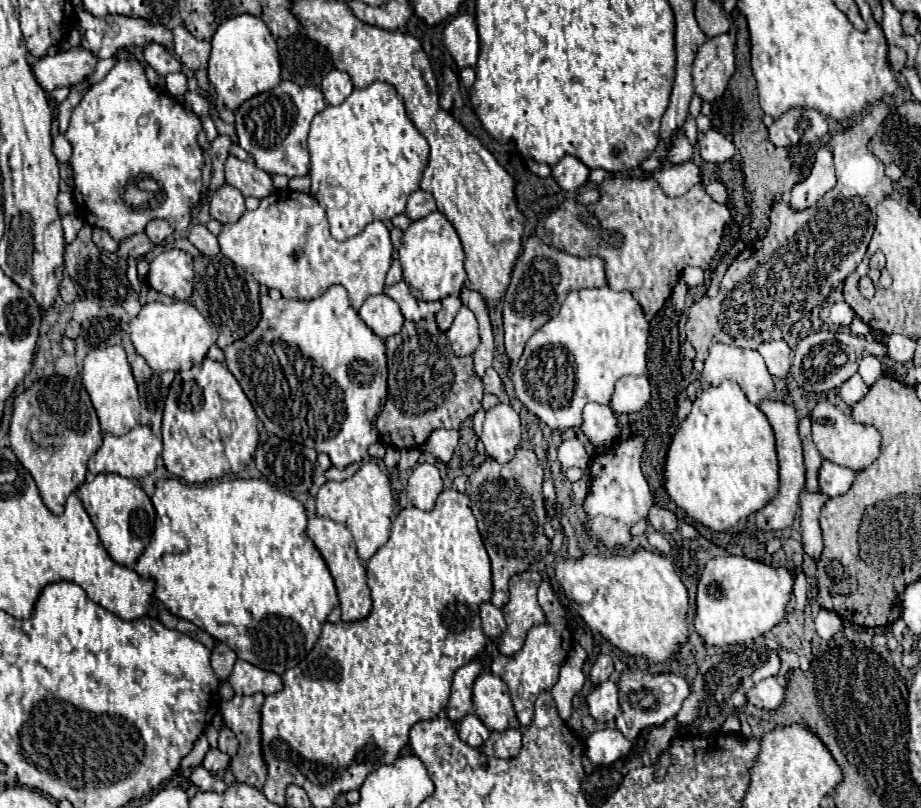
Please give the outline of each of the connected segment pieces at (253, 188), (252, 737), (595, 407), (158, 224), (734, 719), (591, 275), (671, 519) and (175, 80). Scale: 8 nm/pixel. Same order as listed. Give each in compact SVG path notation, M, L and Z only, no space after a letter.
M230 155L226 159L224 173L226 173L226 183L236 187L244 197L252 195L256 199L264 199L274 193L272 177L266 171L262 171L260 167L256 167L256 163L252 159L240 161Z
M256 693L256 695L250 695L250 697L234 695L230 701L222 703L222 707L220 707L222 717L224 717L224 725L228 729L232 729L236 739L240 741L238 755L232 757L230 769L236 775L238 783L246 783L246 785L256 787L256 789L262 789L264 781L266 781L264 761L260 757L260 707L262 707L262 703L264 703L264 695L262 693Z
M588 403L582 415L584 415L584 423L580 429L584 433L592 433L592 443L604 443L616 439L618 421L608 405Z
M156 219L156 221L150 221L148 227L146 227L146 235L156 241L156 243L164 243L166 237L170 237L174 233L174 229L164 221L164 219Z
M732 713L732 715L728 715L726 719L724 719L724 723L722 723L722 733L740 733L740 717L736 715L736 713Z
M530 235L524 251L516 263L512 283L502 301L502 317L504 317L504 343L510 361L518 361L528 339L548 321L552 319L566 295L572 289L584 287L602 287L606 285L604 277L604 261L600 257L574 257L560 249L554 249L540 241L536 235Z
M654 505L654 509L648 513L648 523L650 523L658 533L672 533L672 531L678 529L676 517L674 517L670 511L666 511L666 509L658 507L658 505Z
M180 71L166 75L166 87L172 95L184 95L186 93L186 75Z

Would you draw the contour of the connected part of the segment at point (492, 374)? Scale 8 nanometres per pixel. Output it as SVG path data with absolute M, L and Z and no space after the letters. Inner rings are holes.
M494 369L486 371L486 375L482 377L482 383L484 383L484 393L492 393L496 397L500 397L504 393L502 381L500 381L500 377L498 377L498 373Z

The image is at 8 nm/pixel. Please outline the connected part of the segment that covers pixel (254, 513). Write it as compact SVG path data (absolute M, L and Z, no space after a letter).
M166 479L164 485L156 483L156 491L152 495L152 505L156 509L154 535L152 535L150 545L144 549L144 553L136 561L134 571L142 579L154 581L154 585L156 585L154 597L158 601L162 601L172 615L194 623L196 627L204 629L206 633L210 633L218 641L232 643L232 651L240 659L260 667L260 669L282 675L286 669L296 667L312 651L316 639L320 637L322 623L326 621L328 613L338 605L338 595L336 595L332 575L330 575L324 559L320 557L320 553L316 551L314 543L310 541L310 537L306 533L306 509L304 509L304 505L300 501L296 501L294 497L290 497L290 495L278 491L276 487L268 485L262 479L226 479L226 481L216 481L216 483L210 483L210 485L186 485L178 479Z

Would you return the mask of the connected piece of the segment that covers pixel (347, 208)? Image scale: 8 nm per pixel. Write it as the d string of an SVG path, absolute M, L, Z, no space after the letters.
M388 83L354 89L338 107L328 105L310 125L312 197L324 207L330 233L346 241L372 221L390 221L404 213L406 199L420 187L430 147L406 115L402 99Z

